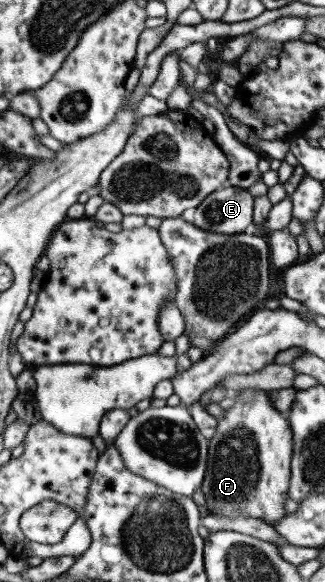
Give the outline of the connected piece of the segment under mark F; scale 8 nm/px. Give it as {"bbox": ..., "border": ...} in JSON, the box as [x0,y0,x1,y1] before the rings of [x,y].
{"bbox":[201,389,292,526],"border":[[[245,389],[229,392],[234,405],[223,411],[223,418],[216,421],[215,434],[208,439],[206,468],[201,483],[201,493],[205,497],[208,513],[224,515],[235,519],[238,515],[260,519],[270,526],[285,514],[283,502],[287,497],[290,477],[290,459],[292,454],[292,437],[289,423],[277,412],[265,391]]]}

